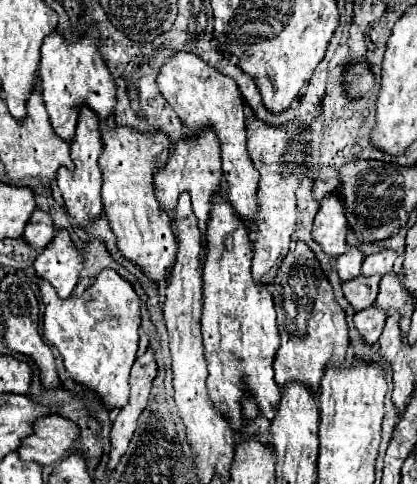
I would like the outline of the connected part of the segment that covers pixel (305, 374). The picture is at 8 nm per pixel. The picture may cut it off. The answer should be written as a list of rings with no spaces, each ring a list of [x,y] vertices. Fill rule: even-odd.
[[[298,240],[294,250],[284,256],[274,284],[270,284],[270,292],[278,312],[278,330],[282,340],[274,358],[274,380],[278,380],[278,386],[300,380],[316,392],[328,360],[346,358],[348,326],[346,312],[336,302],[332,284],[328,282],[316,254],[306,242]]]

